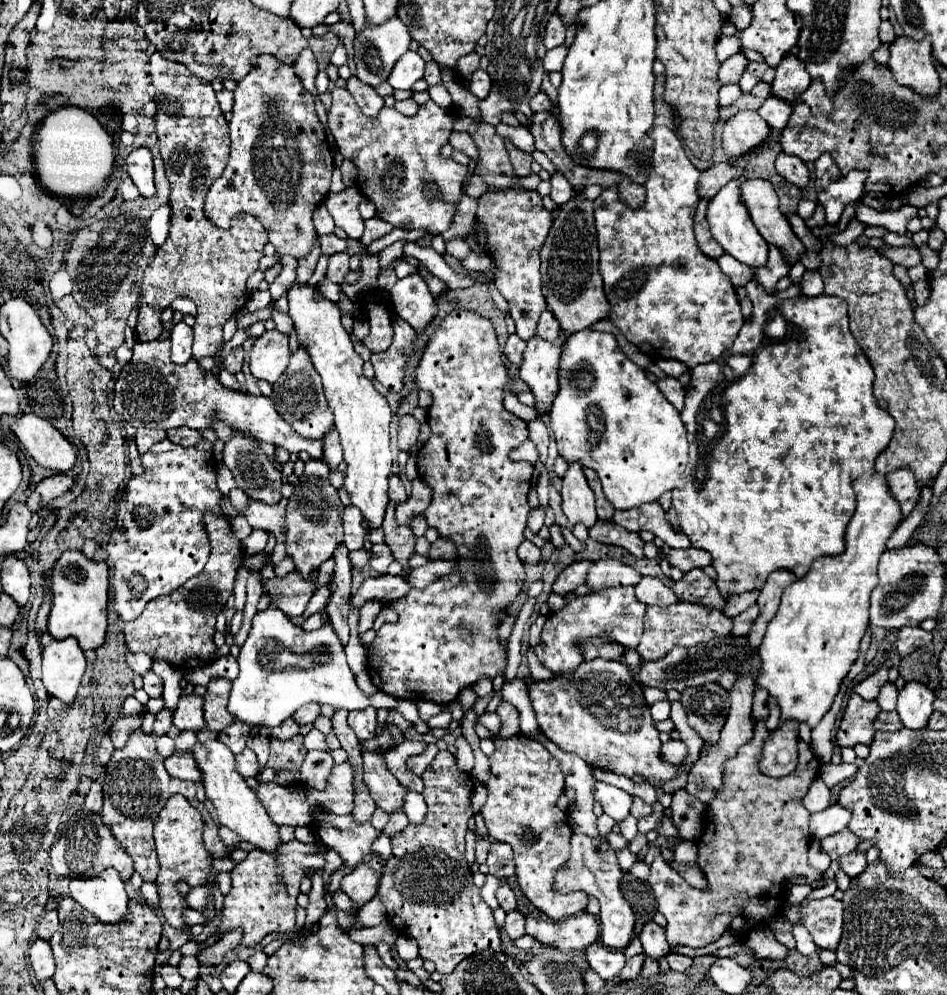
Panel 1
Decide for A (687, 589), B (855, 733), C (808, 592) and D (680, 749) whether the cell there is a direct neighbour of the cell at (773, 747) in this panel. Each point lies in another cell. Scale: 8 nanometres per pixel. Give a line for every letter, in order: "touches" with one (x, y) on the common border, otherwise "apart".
A: apart
B: apart
C: touches (791, 719)
D: apart

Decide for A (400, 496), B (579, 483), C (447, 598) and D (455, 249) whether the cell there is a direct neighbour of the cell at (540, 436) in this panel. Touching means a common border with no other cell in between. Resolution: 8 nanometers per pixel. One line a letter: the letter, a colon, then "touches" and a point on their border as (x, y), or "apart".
A: apart
B: apart
C: touches (527, 430)
D: apart

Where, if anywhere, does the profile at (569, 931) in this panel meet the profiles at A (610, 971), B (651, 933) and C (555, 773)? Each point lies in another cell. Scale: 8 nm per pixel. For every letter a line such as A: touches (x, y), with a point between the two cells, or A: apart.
A: touches (589, 944)
B: apart
C: touches (565, 918)

